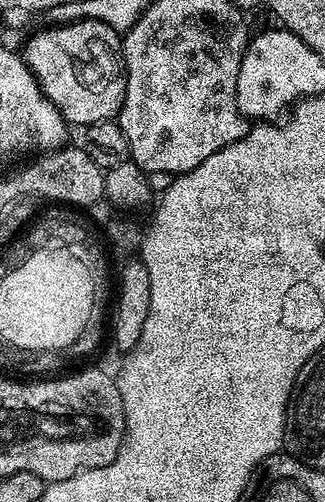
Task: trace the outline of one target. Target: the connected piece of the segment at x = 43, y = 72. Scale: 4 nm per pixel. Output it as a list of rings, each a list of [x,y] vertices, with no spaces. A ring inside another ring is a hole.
[[[98,20],[45,26],[23,44],[23,59],[41,87],[41,93],[57,107],[66,125],[88,126],[116,117],[125,97],[125,53],[122,37]]]

